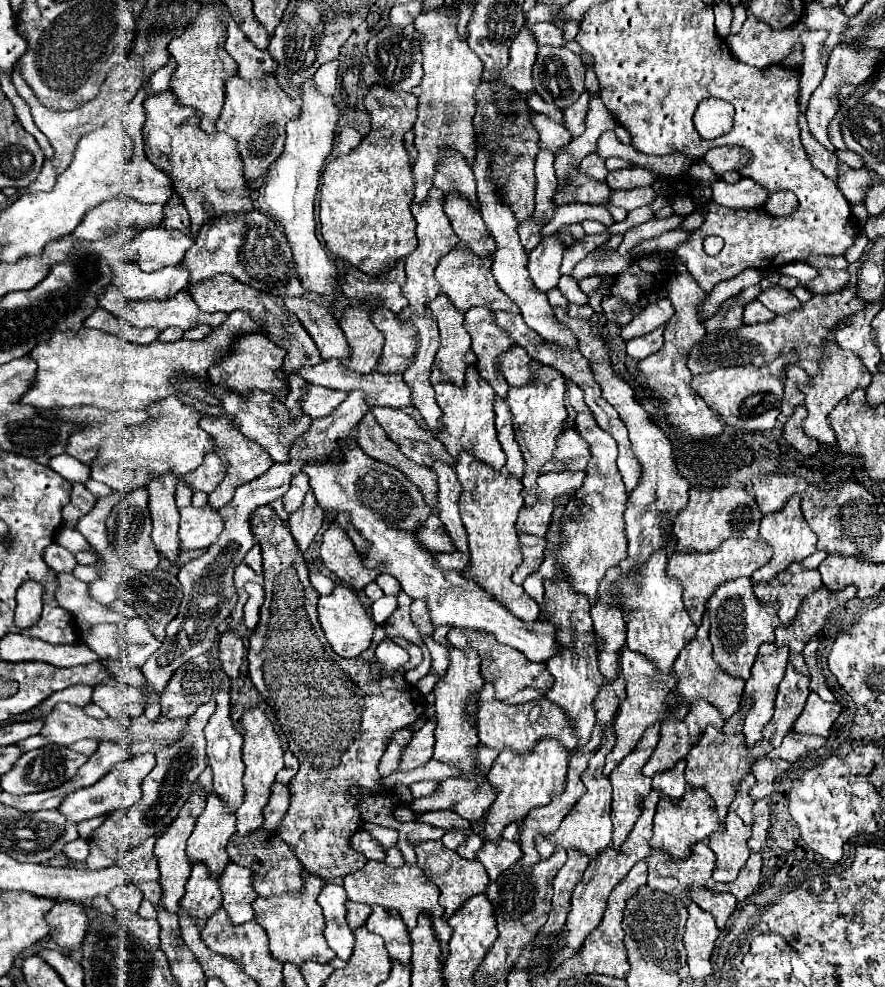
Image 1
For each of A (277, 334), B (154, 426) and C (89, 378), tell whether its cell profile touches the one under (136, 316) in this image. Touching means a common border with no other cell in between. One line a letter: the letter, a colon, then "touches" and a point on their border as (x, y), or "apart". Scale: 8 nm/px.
A: touches (202, 309)
B: apart
C: touches (221, 323)

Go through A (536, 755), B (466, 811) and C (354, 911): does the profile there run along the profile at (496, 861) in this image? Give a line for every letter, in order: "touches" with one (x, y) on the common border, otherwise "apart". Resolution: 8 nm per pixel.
A: touches (492, 840)
B: apart
C: apart

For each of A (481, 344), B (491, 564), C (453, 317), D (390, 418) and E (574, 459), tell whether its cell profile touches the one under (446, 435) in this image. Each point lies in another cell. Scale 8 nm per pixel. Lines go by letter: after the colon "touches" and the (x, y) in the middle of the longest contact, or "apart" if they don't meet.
A: touches (485, 380)
B: touches (480, 460)
C: touches (452, 382)
D: touches (444, 447)
E: apart

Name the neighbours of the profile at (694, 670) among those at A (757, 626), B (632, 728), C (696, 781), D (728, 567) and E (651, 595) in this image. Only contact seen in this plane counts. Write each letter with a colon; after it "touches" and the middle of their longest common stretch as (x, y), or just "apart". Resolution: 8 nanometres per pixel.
A: touches (713, 651)
B: touches (670, 690)
C: touches (734, 713)
D: touches (701, 619)
E: touches (684, 648)

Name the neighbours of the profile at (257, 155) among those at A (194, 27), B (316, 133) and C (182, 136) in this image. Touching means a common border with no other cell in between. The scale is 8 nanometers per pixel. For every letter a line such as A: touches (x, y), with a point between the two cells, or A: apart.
A: touches (224, 100)
B: touches (285, 137)
C: touches (238, 153)

